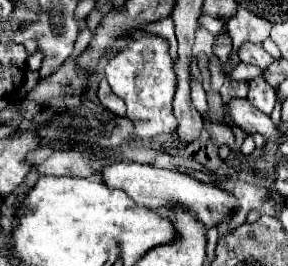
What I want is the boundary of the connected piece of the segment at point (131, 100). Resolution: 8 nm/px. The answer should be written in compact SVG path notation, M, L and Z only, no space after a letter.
M143 35L137 39L125 41L125 47L121 47L107 63L105 63L105 77L117 97L121 97L127 105L127 117L133 121L135 131L139 139L151 139L159 133L175 133L177 131L177 117L173 113L171 101L175 93L175 73L173 73L173 59L169 55L169 43L163 37L157 35Z

